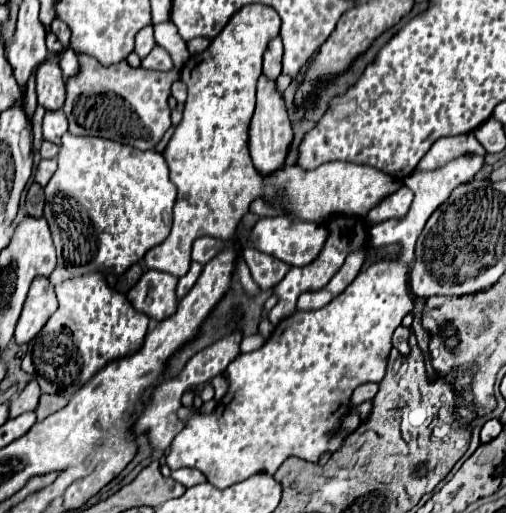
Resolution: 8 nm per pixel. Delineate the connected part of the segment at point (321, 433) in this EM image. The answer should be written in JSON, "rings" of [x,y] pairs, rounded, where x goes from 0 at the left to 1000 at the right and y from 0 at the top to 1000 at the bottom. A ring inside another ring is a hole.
{"rings":[[[949,302],[905,306],[862,333],[818,333],[822,341],[814,337],[810,345],[802,345],[798,361],[818,372],[818,396],[806,419],[798,427],[771,427],[741,437],[727,448],[727,472],[737,481],[794,474],[787,505],[747,509],[731,517],[723,528],[711,528],[708,540],[684,559],[684,567],[672,571],[660,587],[625,606],[585,606],[581,614],[549,630],[538,657],[514,680],[498,688],[474,688],[447,715],[451,766],[435,778],[423,805],[399,809],[395,801],[383,801],[381,791],[360,791],[352,799],[350,811],[364,821],[364,836],[344,852],[336,867],[336,883],[328,891],[332,910],[340,918],[356,910],[387,910],[407,922],[419,945],[427,945],[431,953],[447,953],[514,918],[545,922],[545,914],[573,887],[605,899],[628,899],[640,879],[660,883],[676,867],[684,844],[664,844],[660,852],[652,852],[652,844],[664,840],[668,817],[692,801],[696,762],[723,743],[755,743],[775,680],[775,649],[794,630],[798,614],[814,602],[814,583],[802,559],[802,532],[806,517],[818,505],[818,474],[826,458],[834,454],[846,423],[874,400],[874,392],[881,392],[881,384],[889,384],[889,376],[905,361],[933,353],[953,326],[957,306]]]}

